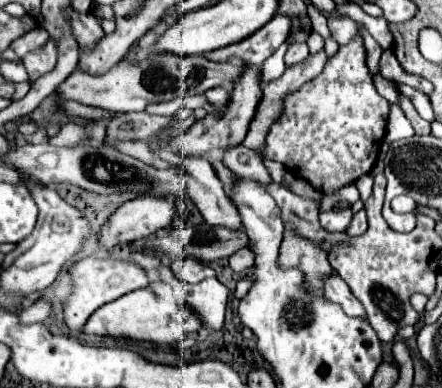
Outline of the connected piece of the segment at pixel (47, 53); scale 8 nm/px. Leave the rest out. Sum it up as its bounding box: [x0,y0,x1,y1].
[24,39,58,81]

